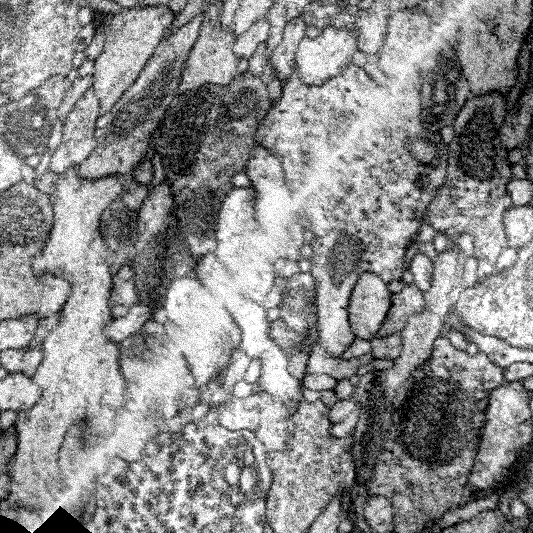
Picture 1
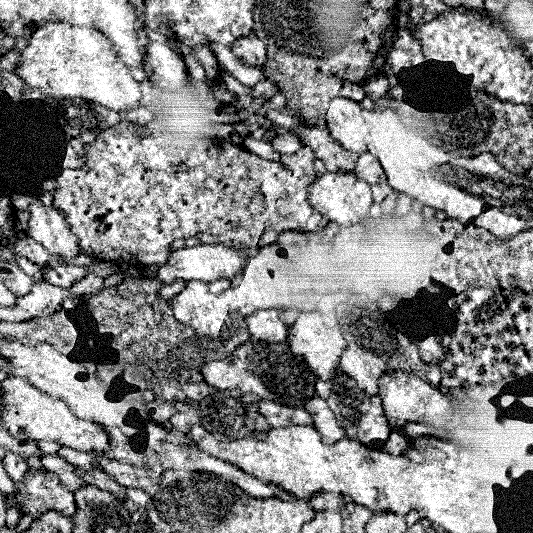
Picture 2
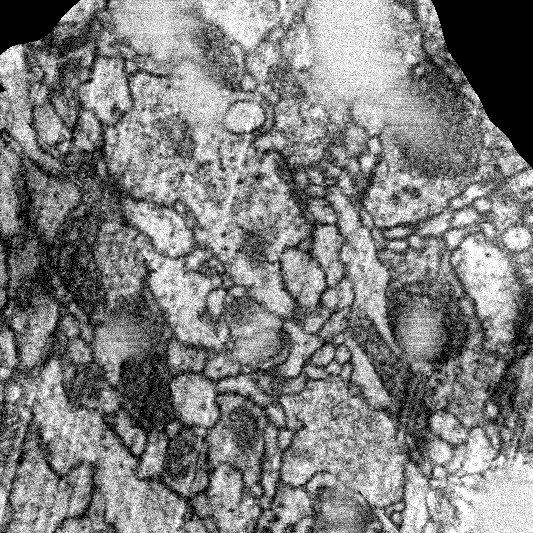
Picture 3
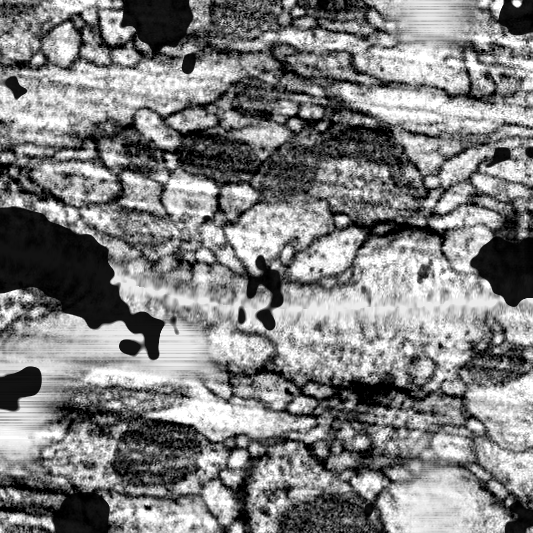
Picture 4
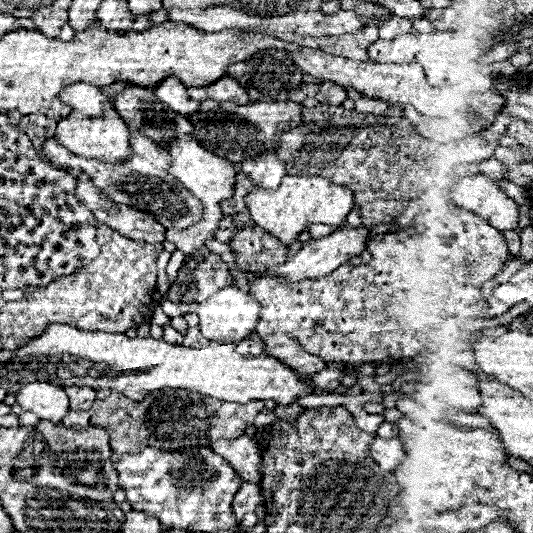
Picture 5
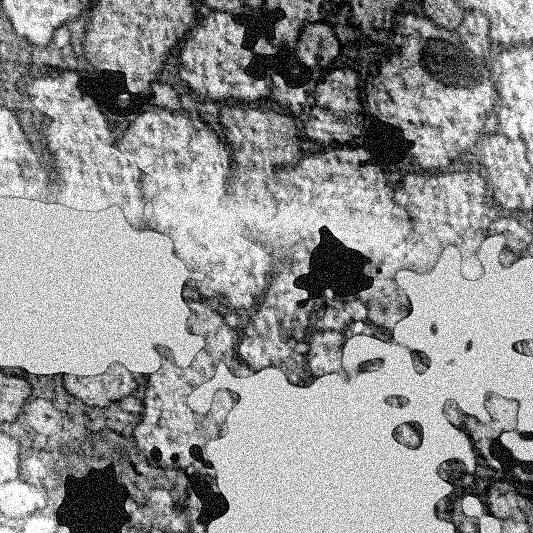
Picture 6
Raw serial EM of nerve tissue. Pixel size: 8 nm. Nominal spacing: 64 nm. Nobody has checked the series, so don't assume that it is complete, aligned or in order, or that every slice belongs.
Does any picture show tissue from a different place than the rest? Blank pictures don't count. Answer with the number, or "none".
6

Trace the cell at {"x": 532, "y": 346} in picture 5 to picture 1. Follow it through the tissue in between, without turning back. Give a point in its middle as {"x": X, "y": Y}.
{"x": 496, "y": 19}

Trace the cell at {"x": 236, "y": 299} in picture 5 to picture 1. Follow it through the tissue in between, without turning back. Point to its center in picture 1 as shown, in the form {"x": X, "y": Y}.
{"x": 369, "y": 305}

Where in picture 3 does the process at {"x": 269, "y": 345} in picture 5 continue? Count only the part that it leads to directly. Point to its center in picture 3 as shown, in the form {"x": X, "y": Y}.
{"x": 328, "y": 241}

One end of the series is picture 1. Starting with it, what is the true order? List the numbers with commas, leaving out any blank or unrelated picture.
1, 3, 4, 2, 5

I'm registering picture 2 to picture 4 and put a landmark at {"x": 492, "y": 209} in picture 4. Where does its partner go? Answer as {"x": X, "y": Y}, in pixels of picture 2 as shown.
{"x": 18, "y": 254}

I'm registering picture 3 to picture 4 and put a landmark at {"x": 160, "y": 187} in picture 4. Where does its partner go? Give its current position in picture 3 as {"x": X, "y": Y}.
{"x": 200, "y": 438}

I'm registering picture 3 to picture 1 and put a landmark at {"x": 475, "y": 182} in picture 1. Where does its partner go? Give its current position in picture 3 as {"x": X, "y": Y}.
{"x": 305, "y": 108}

